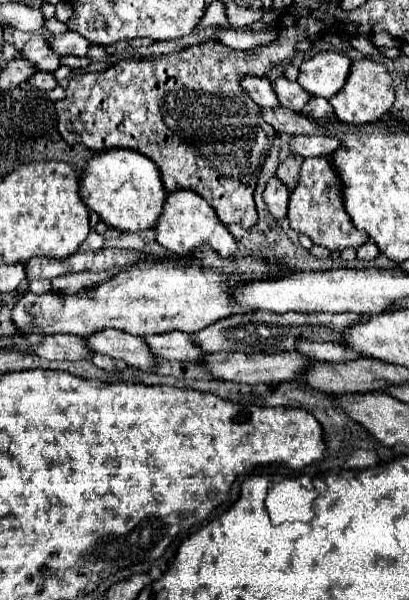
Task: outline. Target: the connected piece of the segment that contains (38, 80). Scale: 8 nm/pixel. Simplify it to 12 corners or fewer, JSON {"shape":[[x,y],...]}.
{"shape":[[37,73],[29,79],[39,89],[55,89],[53,73]]}

